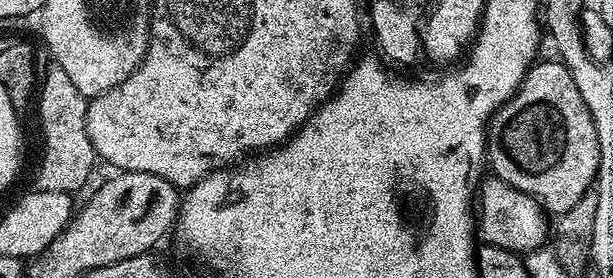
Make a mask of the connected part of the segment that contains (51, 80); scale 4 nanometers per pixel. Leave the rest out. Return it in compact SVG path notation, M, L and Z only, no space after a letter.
M50 64L46 75L41 75L36 106L38 102L38 122L42 125L42 163L32 183L33 189L73 195L74 190L80 189L89 180L96 155L86 131L87 101L83 94L76 92L76 84L72 84L64 68Z

